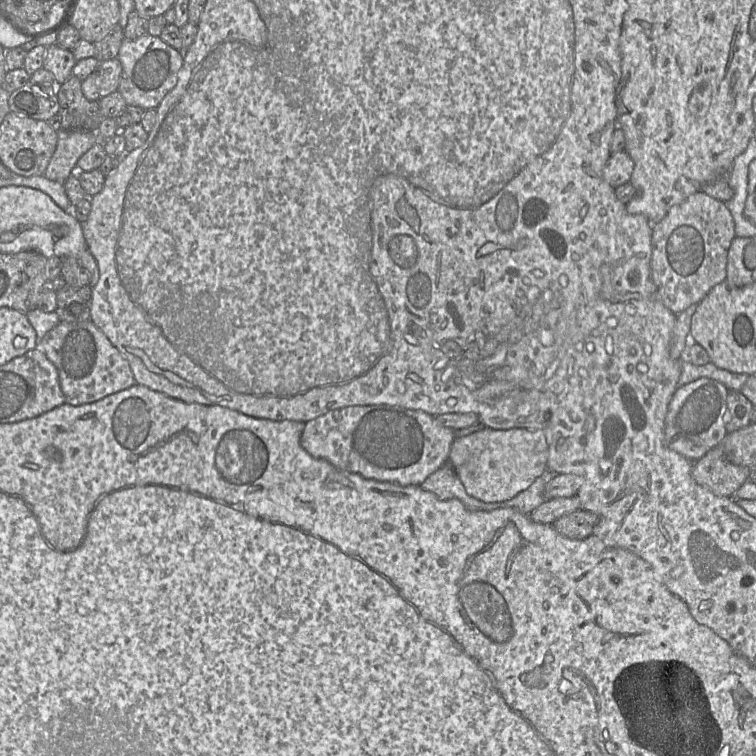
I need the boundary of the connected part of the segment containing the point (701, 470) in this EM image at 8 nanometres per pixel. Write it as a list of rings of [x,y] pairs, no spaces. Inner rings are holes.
[[[720,446],[693,462],[694,481],[719,497],[731,497],[748,480],[749,468],[730,462]]]

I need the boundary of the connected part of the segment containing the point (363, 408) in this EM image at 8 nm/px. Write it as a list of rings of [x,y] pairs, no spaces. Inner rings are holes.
[[[355,405],[331,410],[305,422],[300,442],[310,455],[326,460],[338,469],[367,479],[416,486],[421,485],[445,463],[449,464],[451,446],[455,439],[453,429],[444,427],[434,416],[422,410],[391,405]]]

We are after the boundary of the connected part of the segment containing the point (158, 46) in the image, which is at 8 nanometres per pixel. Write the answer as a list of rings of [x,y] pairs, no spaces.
[[[145,34],[136,40],[124,39],[117,56],[122,65],[118,86],[127,105],[144,110],[156,109],[166,94],[177,83],[183,65],[183,51],[176,50],[160,37]]]

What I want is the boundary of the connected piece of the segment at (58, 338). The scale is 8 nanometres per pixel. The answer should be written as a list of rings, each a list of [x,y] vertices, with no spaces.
[[[91,320],[80,323],[60,321],[45,334],[36,347],[57,368],[60,386],[68,404],[95,402],[136,383],[127,359]]]

